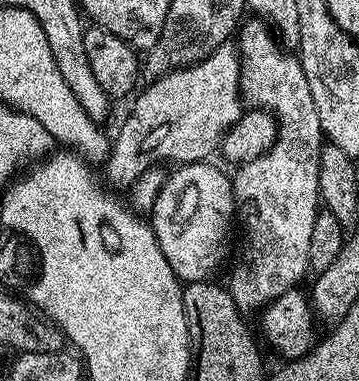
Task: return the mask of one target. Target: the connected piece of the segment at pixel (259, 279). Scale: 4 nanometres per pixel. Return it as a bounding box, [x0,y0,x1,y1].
[227,19,323,314]

